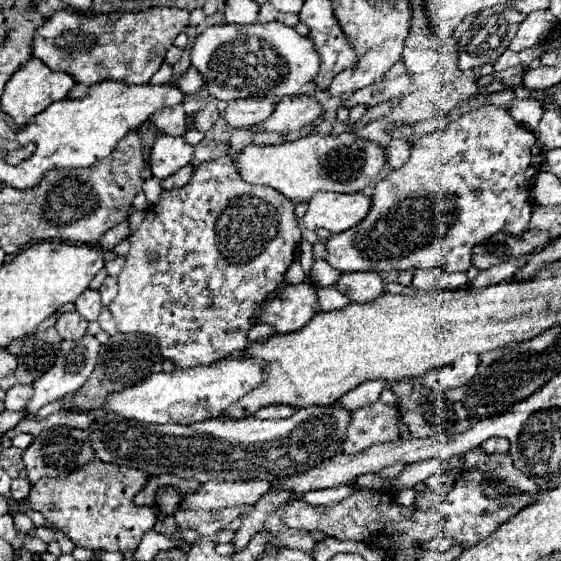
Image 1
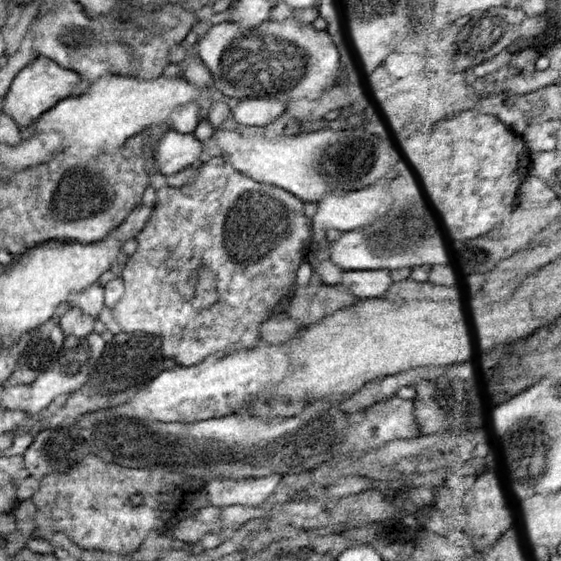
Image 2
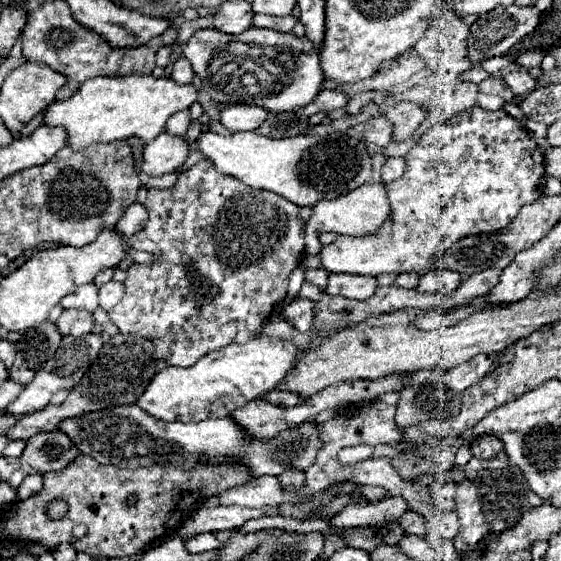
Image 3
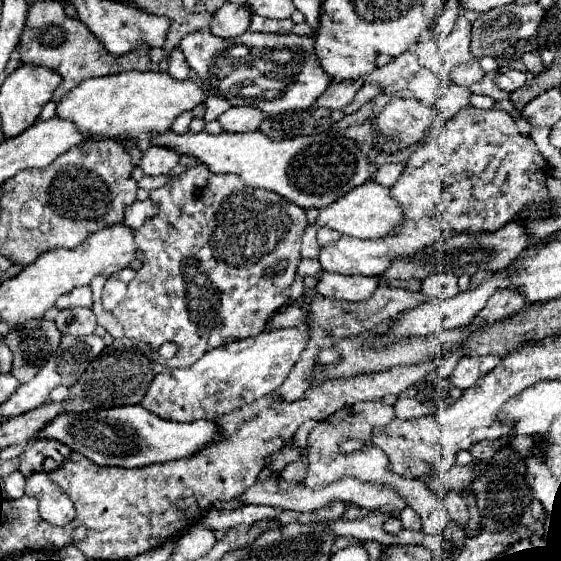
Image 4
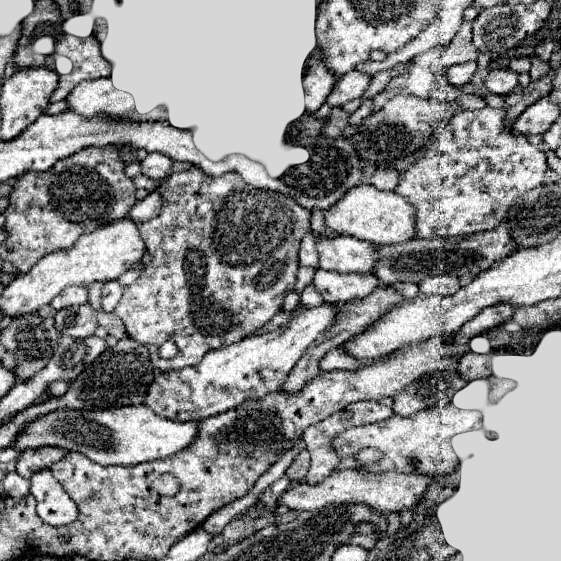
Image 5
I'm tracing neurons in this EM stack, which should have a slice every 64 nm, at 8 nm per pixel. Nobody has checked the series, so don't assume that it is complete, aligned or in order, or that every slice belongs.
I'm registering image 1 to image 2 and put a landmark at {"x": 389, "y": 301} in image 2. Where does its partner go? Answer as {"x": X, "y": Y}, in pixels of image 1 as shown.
{"x": 377, "y": 305}

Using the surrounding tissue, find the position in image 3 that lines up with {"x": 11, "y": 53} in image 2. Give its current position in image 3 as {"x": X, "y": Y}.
{"x": 3, "y": 55}

